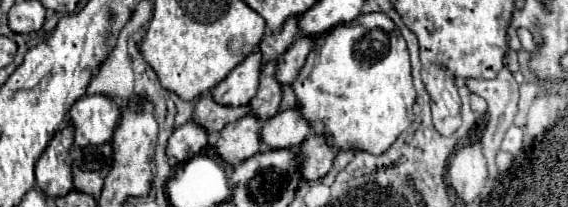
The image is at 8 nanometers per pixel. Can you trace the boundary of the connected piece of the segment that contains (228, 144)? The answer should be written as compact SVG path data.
M245 115L219 133L219 139L215 143L217 155L227 165L239 165L243 159L249 159L251 155L261 151L261 139L259 139L259 119L255 115Z

